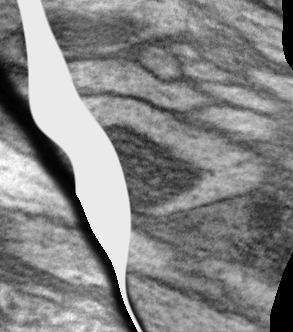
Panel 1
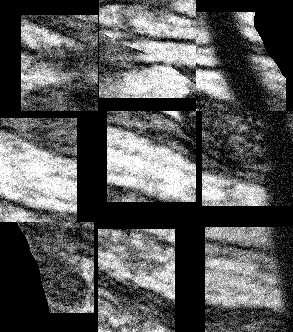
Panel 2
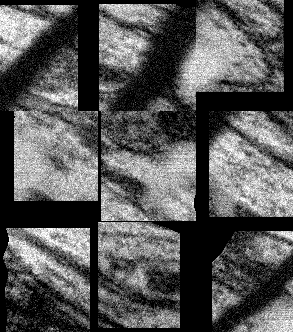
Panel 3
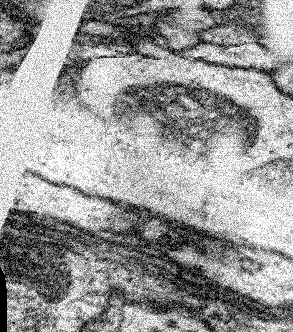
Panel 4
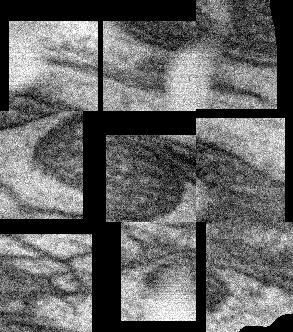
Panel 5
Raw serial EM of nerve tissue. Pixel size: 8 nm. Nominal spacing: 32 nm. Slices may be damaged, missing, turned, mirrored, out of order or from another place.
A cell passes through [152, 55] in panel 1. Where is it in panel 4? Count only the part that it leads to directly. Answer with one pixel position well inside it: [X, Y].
[175, 27]

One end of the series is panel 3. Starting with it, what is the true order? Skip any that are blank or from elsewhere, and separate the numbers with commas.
3, 1, 2, 5, 4

